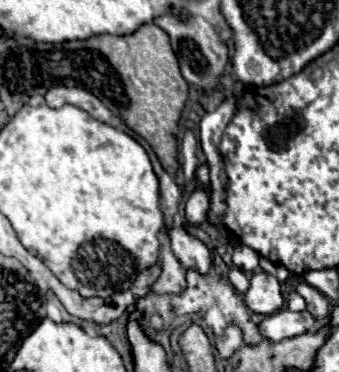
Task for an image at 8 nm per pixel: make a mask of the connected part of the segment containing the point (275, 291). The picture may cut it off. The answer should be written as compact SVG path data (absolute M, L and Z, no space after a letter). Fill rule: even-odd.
M254 272L250 278L250 288L246 292L246 306L262 316L274 314L284 308L284 296L276 276L266 272Z

